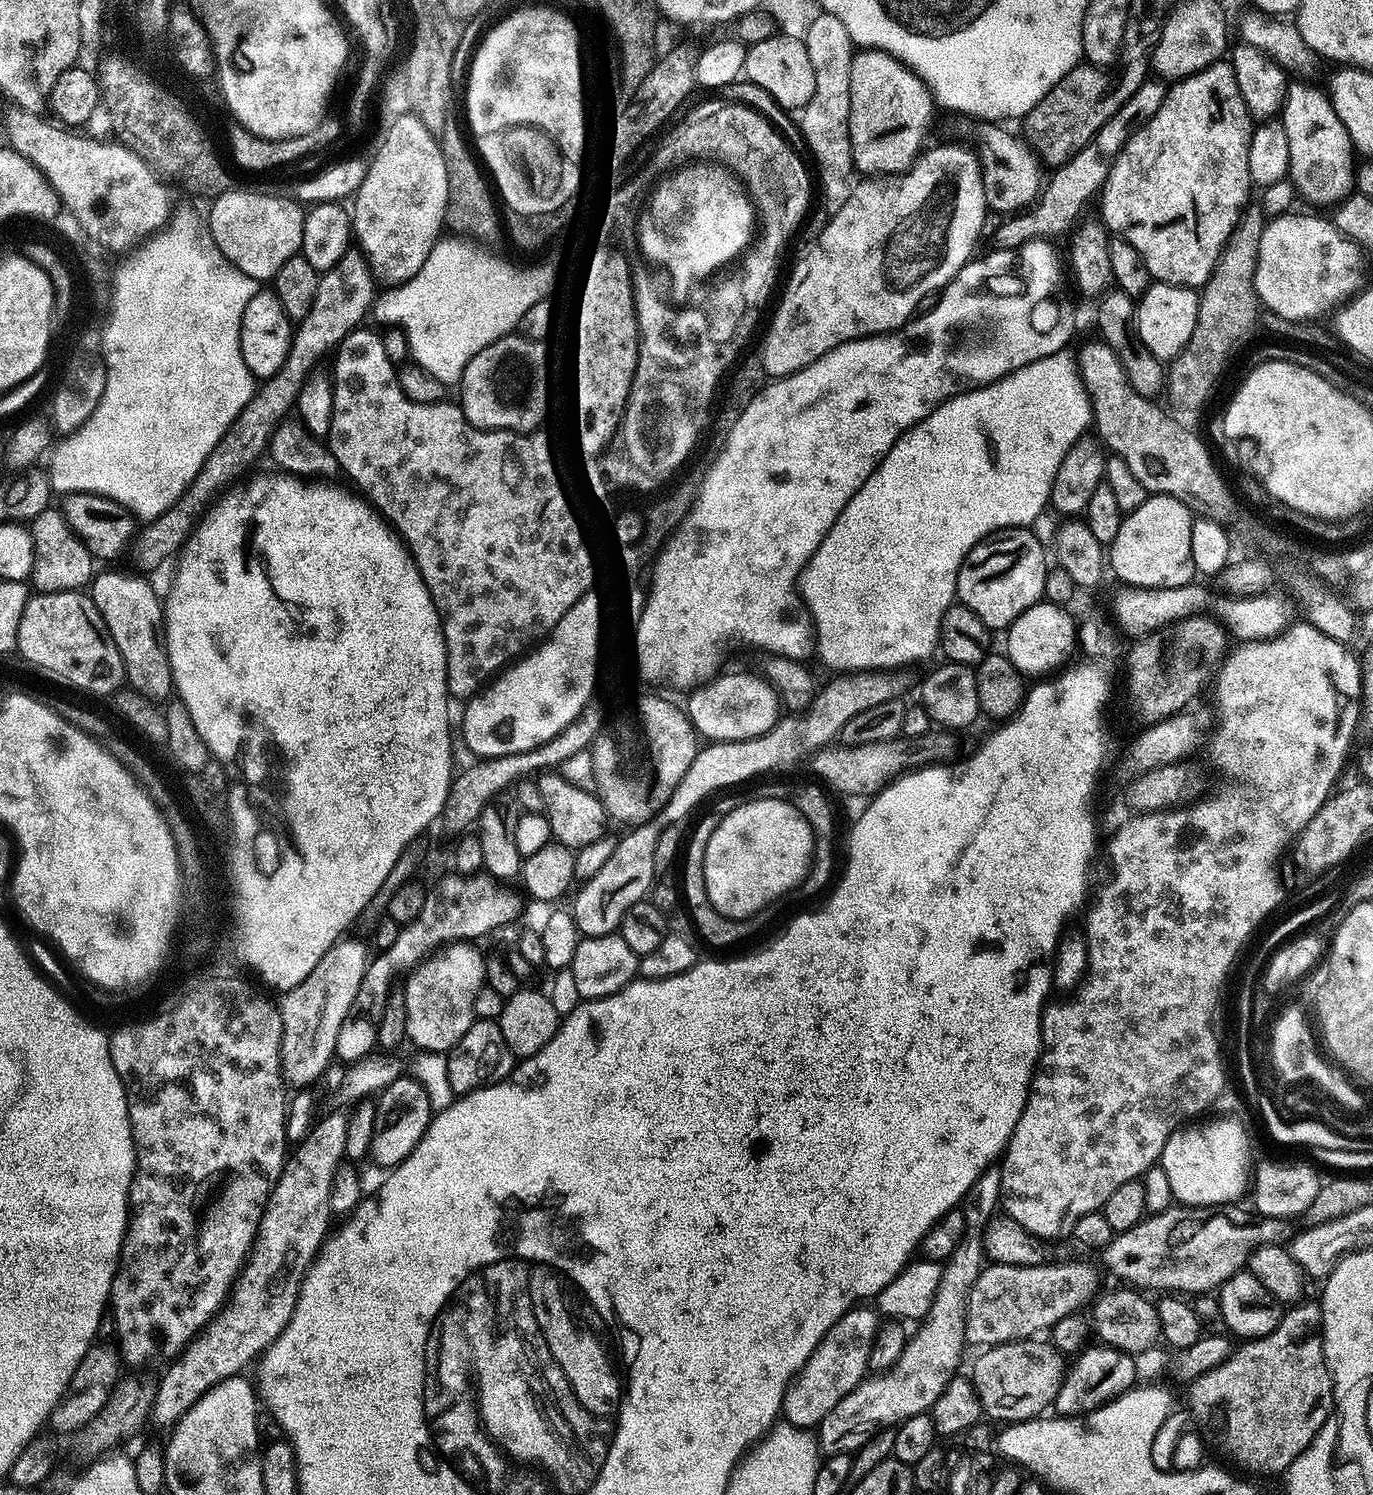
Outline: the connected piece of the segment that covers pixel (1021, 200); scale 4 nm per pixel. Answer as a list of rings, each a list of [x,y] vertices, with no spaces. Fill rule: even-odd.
[[[988,122],[980,132],[980,173],[982,174],[982,190],[989,209],[1001,214],[1016,214],[1027,209],[1041,195],[1040,180],[1041,157],[1036,148],[1026,139],[1007,132],[1007,127]]]

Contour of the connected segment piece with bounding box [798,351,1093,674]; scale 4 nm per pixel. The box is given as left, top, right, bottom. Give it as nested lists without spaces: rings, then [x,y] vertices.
[[[1067,351],[1055,352],[1053,356],[1038,358],[1038,362],[1030,362],[1030,366],[1022,366],[1014,370],[1001,380],[995,380],[984,388],[975,388],[969,392],[958,394],[942,406],[935,408],[922,422],[918,422],[909,432],[903,432],[896,445],[882,458],[882,462],[862,482],[858,494],[846,502],[842,514],[830,526],[826,538],[814,550],[808,564],[800,571],[798,581],[798,595],[804,601],[804,606],[812,615],[814,625],[814,648],[820,651],[820,660],[828,668],[833,668],[833,673],[875,673],[877,670],[890,670],[888,668],[904,668],[907,664],[916,664],[919,660],[928,660],[932,651],[937,651],[940,643],[940,627],[943,615],[946,614],[956,600],[956,583],[958,570],[970,554],[974,545],[982,543],[990,536],[1002,532],[1006,528],[1026,528],[1035,525],[1040,511],[1049,507],[1052,499],[1054,478],[1058,474],[1058,466],[1062,466],[1062,458],[1075,444],[1081,443],[1084,431],[1089,430],[1092,421],[1091,402],[1084,392],[1084,383],[1080,381],[1080,373],[1075,361]]]

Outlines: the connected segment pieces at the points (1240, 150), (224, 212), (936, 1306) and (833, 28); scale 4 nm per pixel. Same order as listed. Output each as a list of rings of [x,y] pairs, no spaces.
[[[1221,62],[1211,64],[1209,68],[1201,72],[1190,74],[1184,80],[1175,81],[1165,91],[1162,106],[1158,106],[1158,114],[1154,114],[1154,118],[1150,118],[1145,124],[1139,125],[1136,131],[1133,132],[1132,137],[1125,142],[1124,148],[1117,154],[1117,158],[1109,170],[1109,176],[1106,178],[1103,189],[1098,196],[1101,216],[1099,216],[1099,219],[1113,237],[1130,242],[1130,246],[1134,246],[1134,250],[1138,250],[1148,275],[1153,281],[1162,284],[1176,284],[1180,288],[1196,290],[1207,282],[1207,278],[1211,276],[1225,241],[1230,236],[1242,210],[1249,201],[1248,188],[1253,187],[1250,170],[1248,169],[1248,143],[1252,137],[1253,127],[1253,117],[1250,115],[1246,102],[1238,90],[1238,78],[1234,78],[1232,65],[1228,62]]]
[[[229,190],[211,201],[212,209],[208,212],[207,235],[212,237],[221,256],[242,274],[254,278],[258,282],[268,281],[275,277],[277,270],[291,256],[300,252],[302,230],[304,229],[305,209],[295,199],[282,200],[278,196],[267,196],[264,192],[236,192]]]
[[[993,1166],[983,1173],[976,1180],[975,1186],[972,1187],[963,1198],[963,1206],[961,1212],[966,1218],[965,1235],[958,1244],[958,1249],[954,1250],[954,1254],[948,1261],[945,1261],[941,1269],[938,1292],[935,1300],[931,1304],[930,1310],[919,1323],[918,1332],[909,1337],[907,1344],[899,1356],[898,1362],[888,1372],[876,1374],[866,1378],[859,1384],[850,1394],[846,1394],[837,1406],[826,1414],[826,1418],[817,1425],[817,1449],[823,1457],[837,1456],[846,1453],[851,1455],[857,1449],[861,1448],[870,1437],[876,1432],[885,1431],[895,1427],[906,1418],[925,1415],[937,1401],[938,1395],[945,1389],[952,1376],[957,1373],[957,1368],[961,1358],[962,1350],[966,1348],[965,1341],[965,1312],[966,1302],[969,1298],[969,1292],[973,1288],[977,1276],[984,1267],[985,1253],[983,1234],[988,1221],[992,1219],[1000,1204],[1000,1169]]]
[[[819,11],[807,27],[804,41],[814,67],[815,90],[801,109],[800,126],[818,166],[816,174],[819,185],[822,184],[823,211],[831,216],[846,206],[860,181],[860,174],[853,166],[849,134],[850,68],[856,52],[853,35],[836,15]]]

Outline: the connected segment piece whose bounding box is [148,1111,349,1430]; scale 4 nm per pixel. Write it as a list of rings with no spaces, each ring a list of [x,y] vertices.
[[[328,1112],[322,1116],[313,1123],[304,1139],[291,1149],[290,1155],[285,1159],[282,1174],[266,1202],[262,1222],[256,1231],[256,1241],[248,1252],[244,1269],[229,1293],[227,1302],[201,1335],[197,1336],[167,1367],[169,1369],[163,1374],[159,1384],[155,1385],[148,1419],[150,1424],[153,1423],[165,1430],[174,1428],[186,1410],[202,1394],[208,1392],[218,1381],[239,1375],[244,1370],[242,1368],[264,1353],[289,1324],[304,1275],[307,1274],[309,1266],[316,1259],[316,1253],[320,1251],[329,1235],[328,1219],[332,1220],[334,1216],[330,1208],[331,1183],[334,1182],[335,1171],[346,1160],[344,1151],[349,1113]]]

